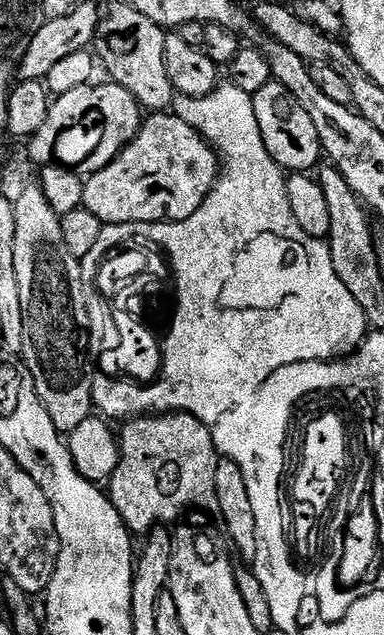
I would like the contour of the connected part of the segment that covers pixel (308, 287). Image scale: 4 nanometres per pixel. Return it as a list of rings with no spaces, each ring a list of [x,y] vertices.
[[[253,149],[250,150],[238,150],[227,162],[225,159],[213,190],[204,200],[204,204],[200,204],[200,208],[192,216],[188,216],[182,222],[163,220],[155,223],[124,222],[120,226],[103,225],[100,240],[96,240],[92,252],[88,252],[88,256],[84,260],[85,265],[87,267],[94,266],[90,268],[98,268],[101,267],[98,265],[102,261],[107,261],[108,247],[113,242],[120,242],[120,239],[127,238],[130,234],[152,236],[158,238],[158,242],[166,242],[166,246],[170,246],[170,254],[174,254],[174,266],[178,266],[178,282],[182,282],[180,313],[178,313],[174,330],[170,334],[170,343],[168,343],[166,350],[166,378],[162,379],[162,382],[158,382],[158,386],[154,386],[154,390],[137,390],[132,386],[101,383],[100,390],[101,393],[102,390],[106,393],[106,398],[99,397],[96,406],[99,411],[103,410],[101,413],[107,419],[122,418],[121,420],[129,420],[139,416],[177,412],[179,414],[191,414],[193,418],[198,418],[207,424],[213,424],[220,420],[220,416],[224,416],[240,404],[244,404],[244,400],[248,400],[254,395],[260,386],[280,368],[284,368],[288,364],[300,364],[301,362],[338,360],[343,356],[353,355],[358,347],[366,341],[368,327],[364,316],[364,308],[360,308],[360,304],[356,304],[352,292],[348,292],[348,288],[344,288],[340,276],[336,276],[336,268],[332,268],[329,245],[323,239],[308,236],[308,232],[304,232],[304,228],[300,228],[296,216],[292,216],[292,204],[288,204],[288,192],[286,191],[287,175],[282,167],[276,164],[276,160],[272,160],[272,156],[266,150],[259,149],[257,153]]]

